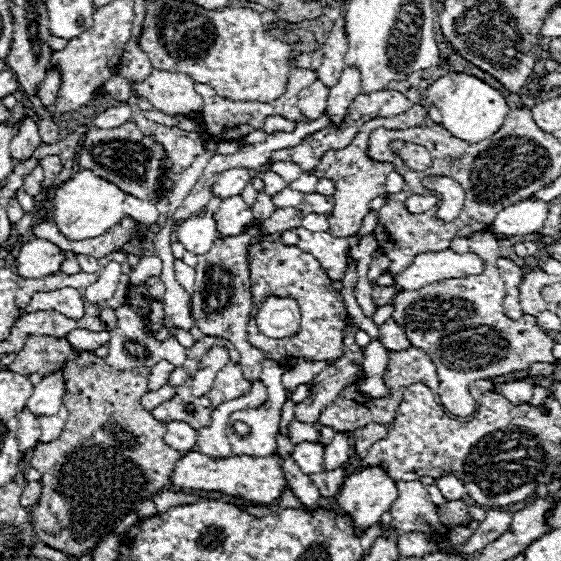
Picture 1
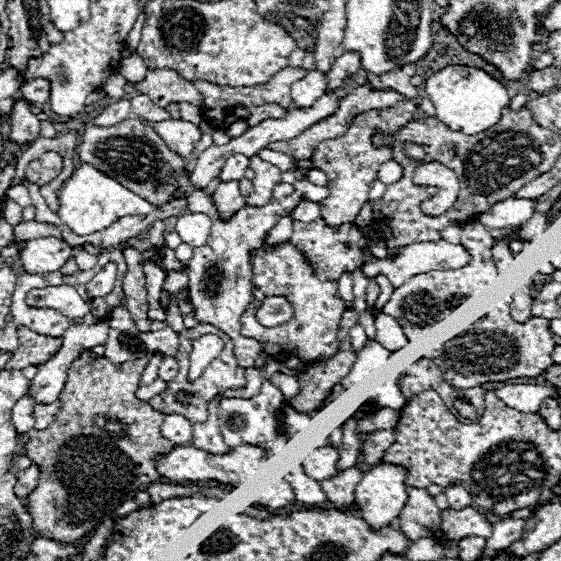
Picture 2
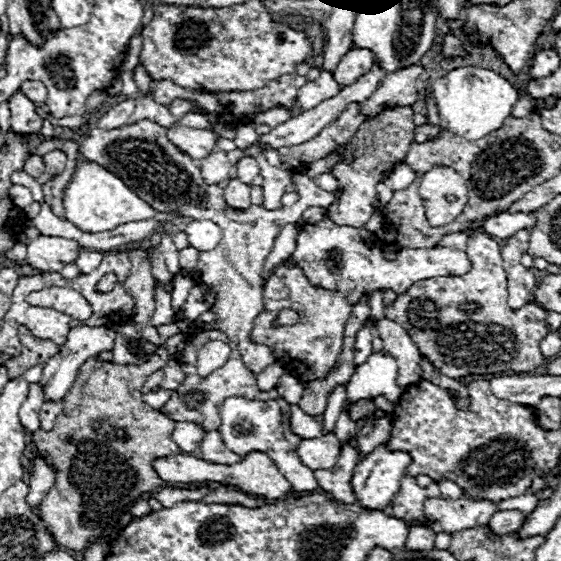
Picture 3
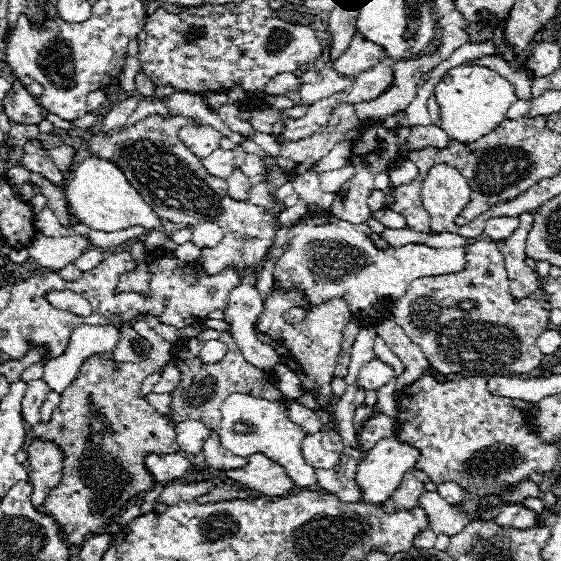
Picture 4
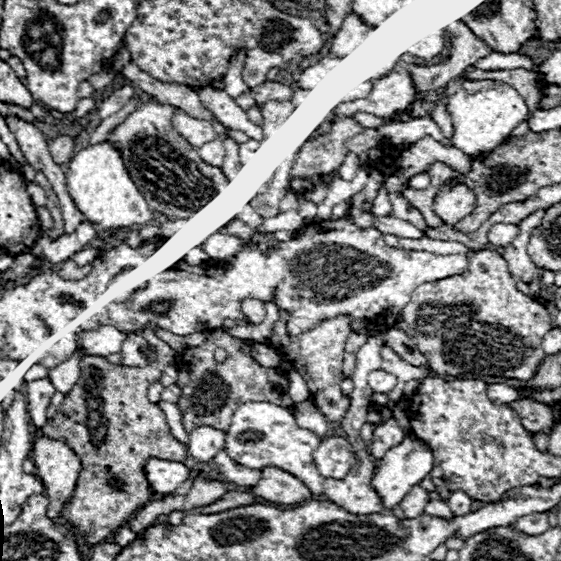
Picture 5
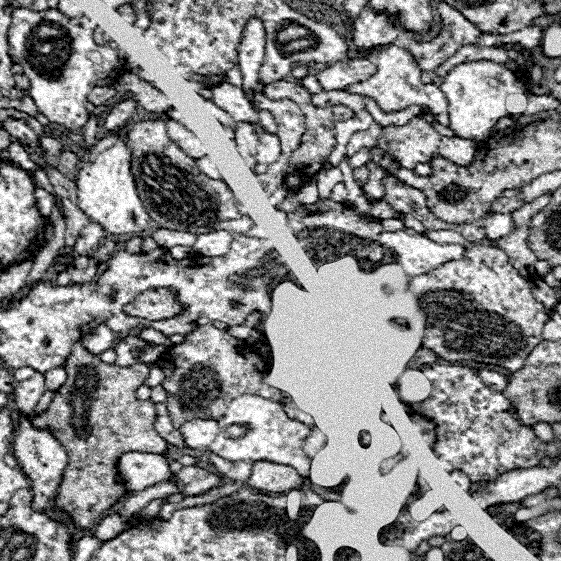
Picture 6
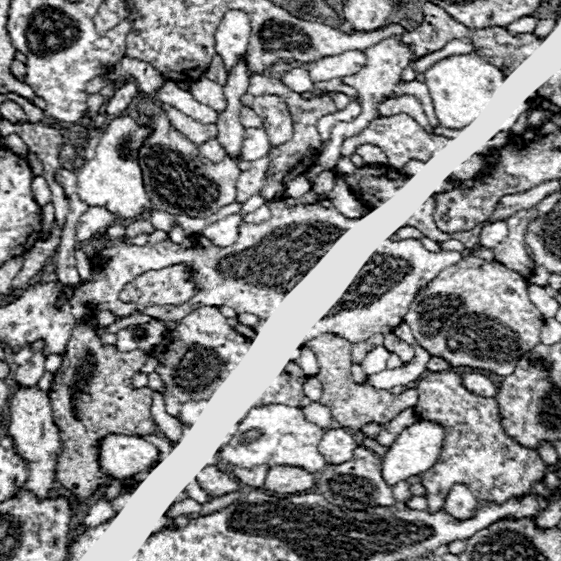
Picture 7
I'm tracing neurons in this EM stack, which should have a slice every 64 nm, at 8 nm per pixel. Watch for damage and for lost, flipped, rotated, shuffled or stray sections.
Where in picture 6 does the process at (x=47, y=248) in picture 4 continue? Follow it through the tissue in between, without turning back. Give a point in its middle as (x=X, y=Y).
(x=91, y=237)

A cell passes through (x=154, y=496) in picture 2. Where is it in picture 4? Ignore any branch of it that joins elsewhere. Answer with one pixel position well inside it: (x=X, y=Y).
(x=174, y=494)

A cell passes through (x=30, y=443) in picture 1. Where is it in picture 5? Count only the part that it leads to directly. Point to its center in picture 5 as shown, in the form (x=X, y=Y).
(x=39, y=395)

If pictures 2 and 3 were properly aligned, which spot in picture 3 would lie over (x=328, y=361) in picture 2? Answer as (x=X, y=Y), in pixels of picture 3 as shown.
(x=333, y=367)

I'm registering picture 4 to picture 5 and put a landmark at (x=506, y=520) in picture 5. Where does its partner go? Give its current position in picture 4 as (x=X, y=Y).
(x=497, y=509)

